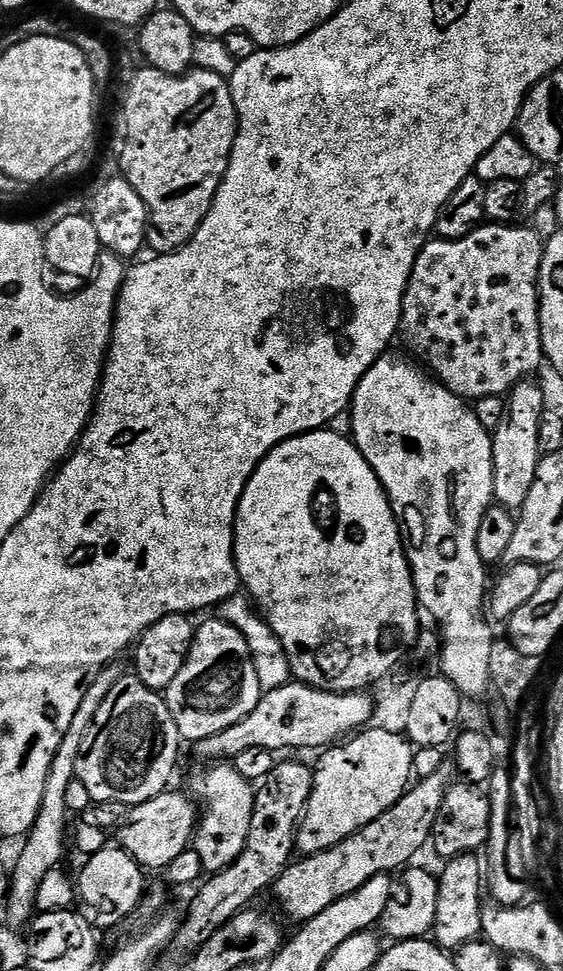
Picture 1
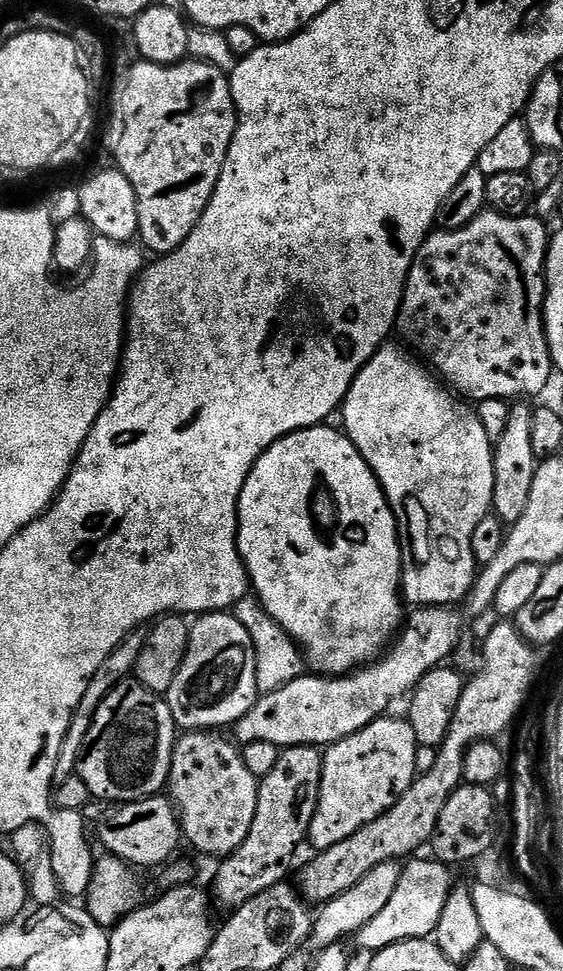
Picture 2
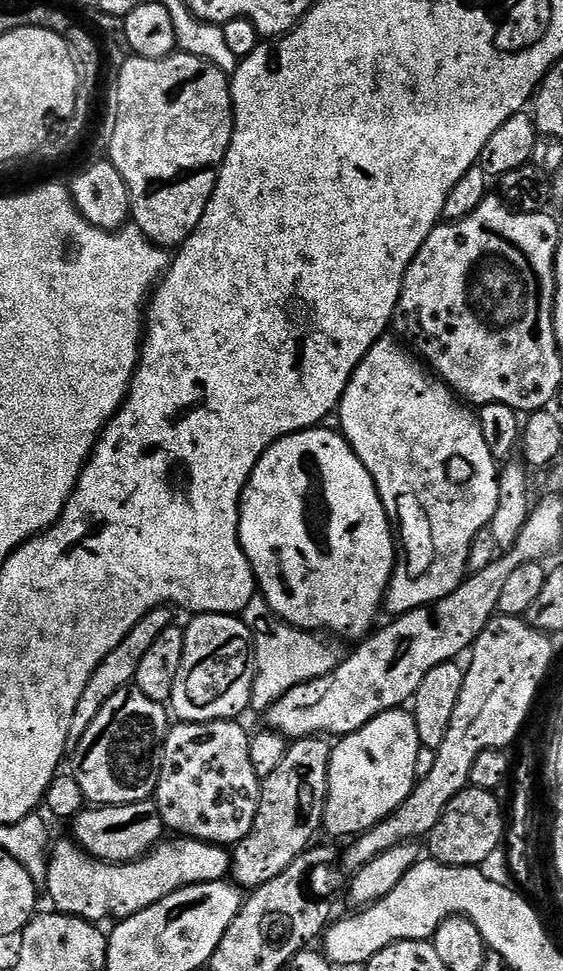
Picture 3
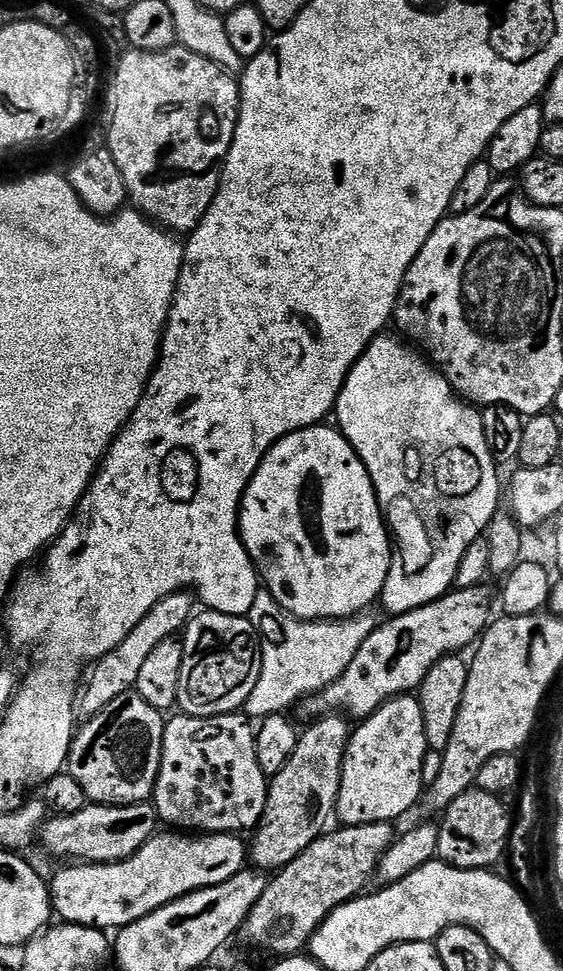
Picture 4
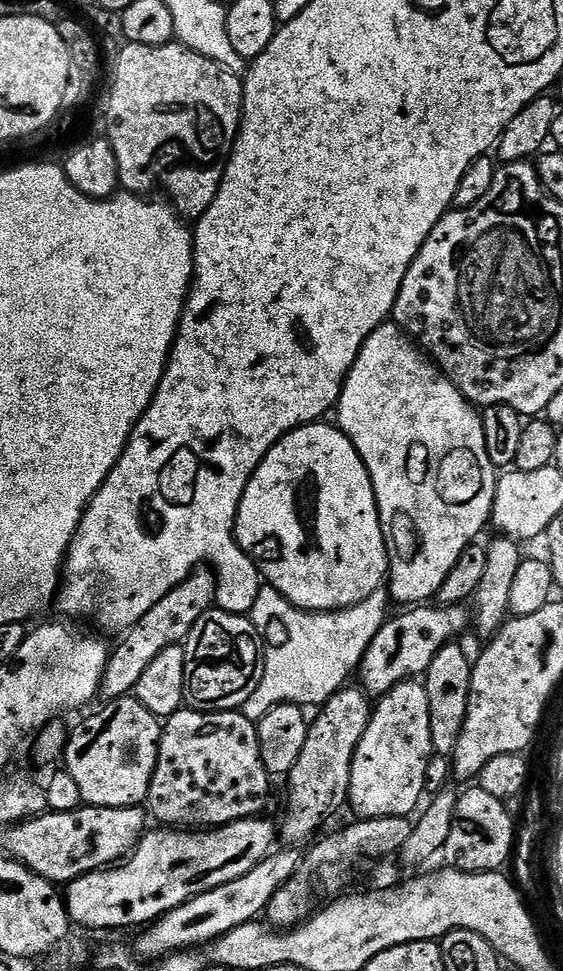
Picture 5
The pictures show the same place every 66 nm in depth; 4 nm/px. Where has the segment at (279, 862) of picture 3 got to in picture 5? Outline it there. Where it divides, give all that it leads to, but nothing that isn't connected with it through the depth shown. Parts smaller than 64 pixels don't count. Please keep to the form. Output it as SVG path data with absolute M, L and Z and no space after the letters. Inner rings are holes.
M345 686L327 700L320 712L309 723L306 746L294 762L294 770L286 777L288 783L288 809L278 820L278 840L284 846L300 846L328 820L335 804L344 804L350 790L352 759L358 750L362 734L370 722L374 708L363 688Z

